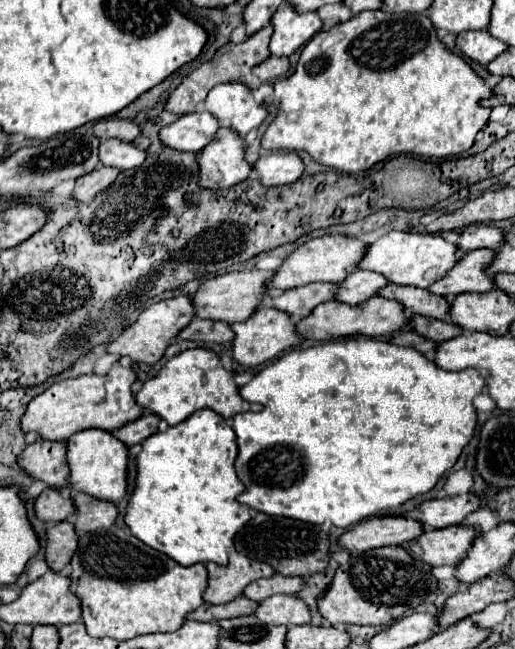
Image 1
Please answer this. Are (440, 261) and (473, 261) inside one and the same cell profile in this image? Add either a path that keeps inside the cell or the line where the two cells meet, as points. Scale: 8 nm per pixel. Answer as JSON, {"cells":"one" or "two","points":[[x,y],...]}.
{"cells":"two","points":[[428,288],[430,284],[445,276],[446,272],[453,268],[453,265],[460,259],[461,255]]}

